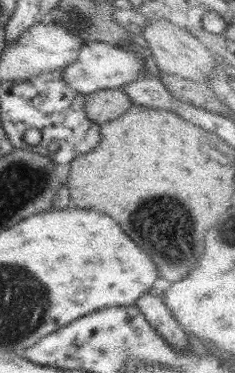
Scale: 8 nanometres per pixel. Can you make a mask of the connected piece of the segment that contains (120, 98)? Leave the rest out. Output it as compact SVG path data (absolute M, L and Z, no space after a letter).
M120 88L99 90L83 99L88 119L99 125L120 117L133 103Z

